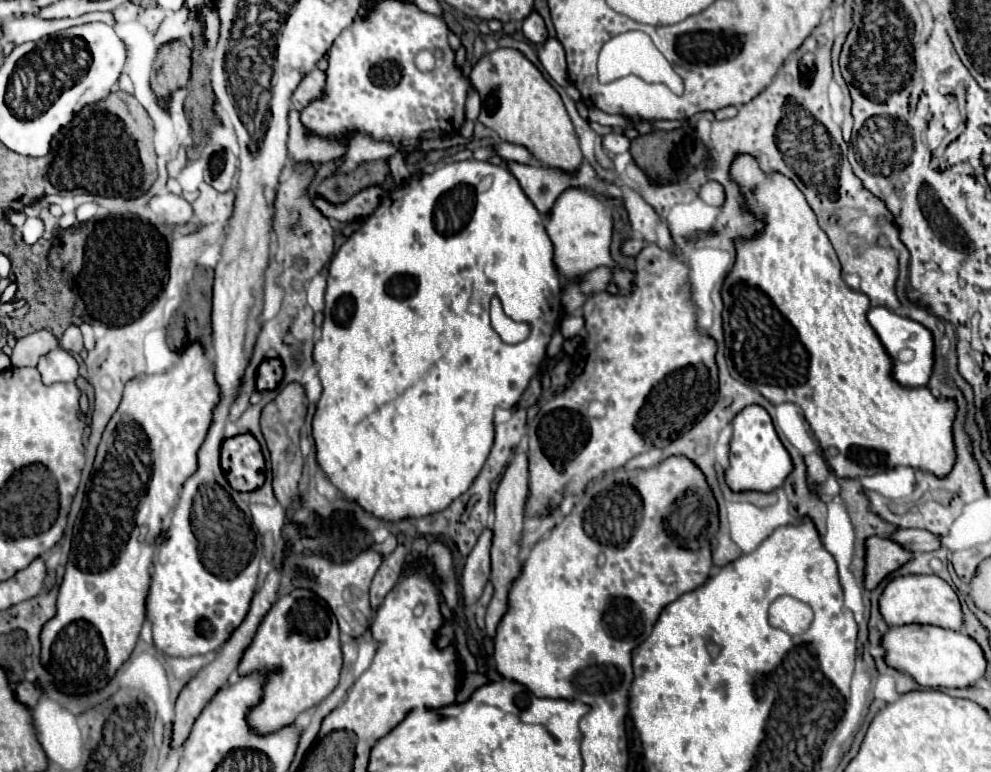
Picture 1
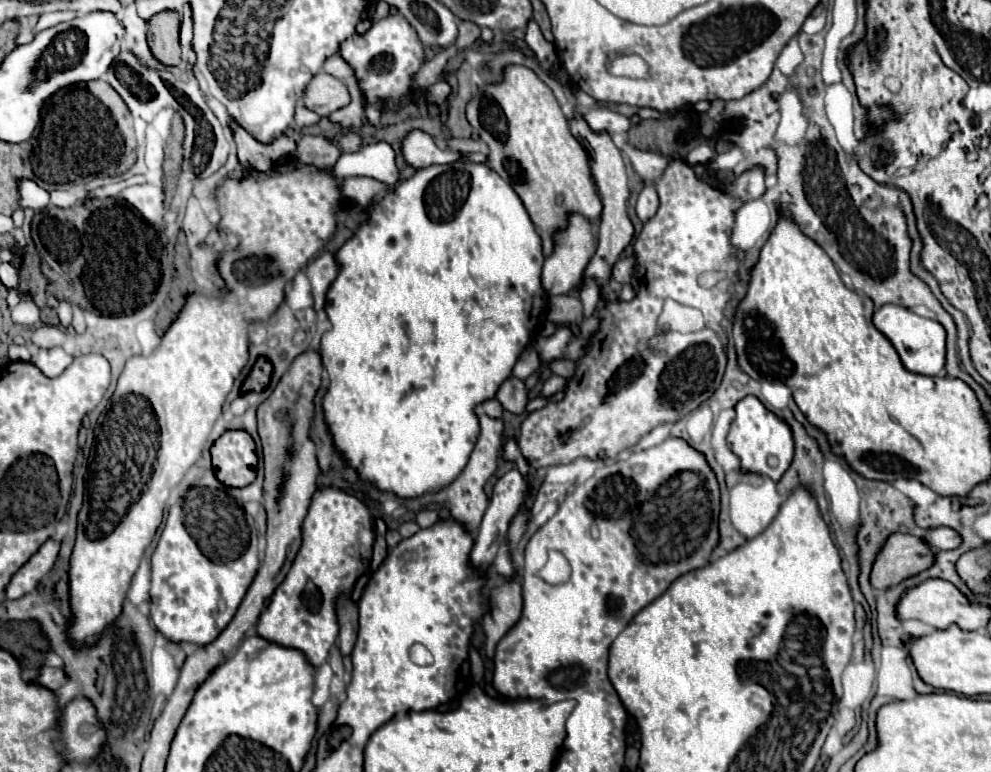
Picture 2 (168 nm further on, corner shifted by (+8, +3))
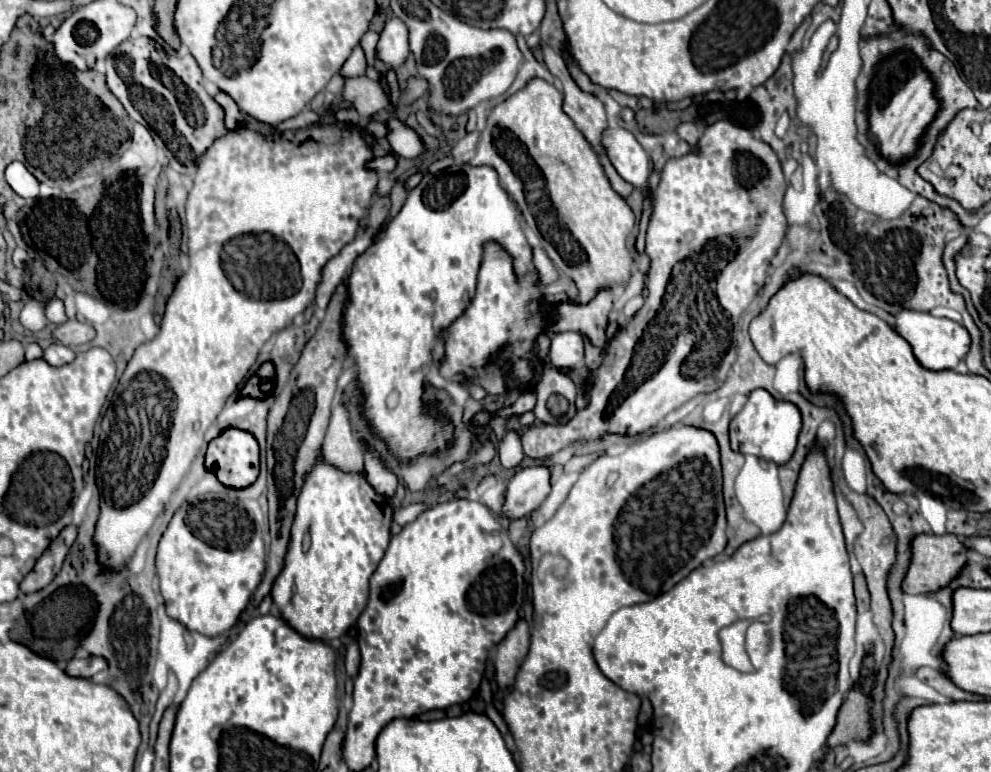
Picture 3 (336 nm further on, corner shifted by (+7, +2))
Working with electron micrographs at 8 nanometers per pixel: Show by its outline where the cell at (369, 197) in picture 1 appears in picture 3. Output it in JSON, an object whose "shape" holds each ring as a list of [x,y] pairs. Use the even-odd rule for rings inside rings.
{"shape":[[[218,92],[216,94],[216,98],[214,98],[222,108],[224,108],[224,114],[226,114],[226,128],[228,130],[234,130],[240,122],[242,122],[242,112],[240,112],[240,108],[236,106],[236,102],[228,96],[228,94],[224,94],[224,92]]]}

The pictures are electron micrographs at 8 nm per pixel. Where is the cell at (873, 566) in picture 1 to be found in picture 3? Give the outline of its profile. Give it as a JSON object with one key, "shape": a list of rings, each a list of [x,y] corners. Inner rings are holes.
{"shape":[[[920,534],[910,540],[910,566],[906,572],[906,578],[902,582],[904,594],[926,594],[934,592],[942,586],[946,586],[966,564],[966,548],[960,544],[960,540],[954,534]]]}

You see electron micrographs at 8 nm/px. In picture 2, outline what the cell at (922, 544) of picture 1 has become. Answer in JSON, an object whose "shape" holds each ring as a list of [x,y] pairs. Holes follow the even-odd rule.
{"shape":[[[937,527],[937,529],[931,529],[931,531],[929,531],[929,535],[925,537],[925,541],[927,541],[933,549],[941,551],[941,549],[957,549],[963,539],[961,539],[961,535],[959,535],[955,529],[951,529],[951,527]]]}

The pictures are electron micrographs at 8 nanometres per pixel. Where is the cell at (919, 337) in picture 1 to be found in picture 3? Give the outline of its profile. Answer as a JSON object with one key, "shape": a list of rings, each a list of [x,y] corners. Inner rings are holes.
{"shape":[[[900,310],[894,314],[894,330],[912,346],[916,360],[928,370],[954,370],[970,346],[970,336],[964,326],[948,318],[934,318],[928,312]]]}

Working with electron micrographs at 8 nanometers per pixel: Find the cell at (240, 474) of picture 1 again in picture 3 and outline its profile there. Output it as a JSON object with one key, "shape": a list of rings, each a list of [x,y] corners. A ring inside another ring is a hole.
{"shape":[[[228,428],[214,438],[206,452],[206,468],[230,488],[246,488],[258,478],[258,442],[250,432]]]}

